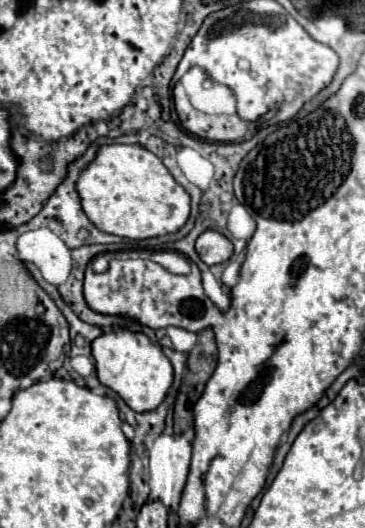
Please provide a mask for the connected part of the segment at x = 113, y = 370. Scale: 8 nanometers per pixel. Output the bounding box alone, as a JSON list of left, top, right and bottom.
[91,331,173,413]

